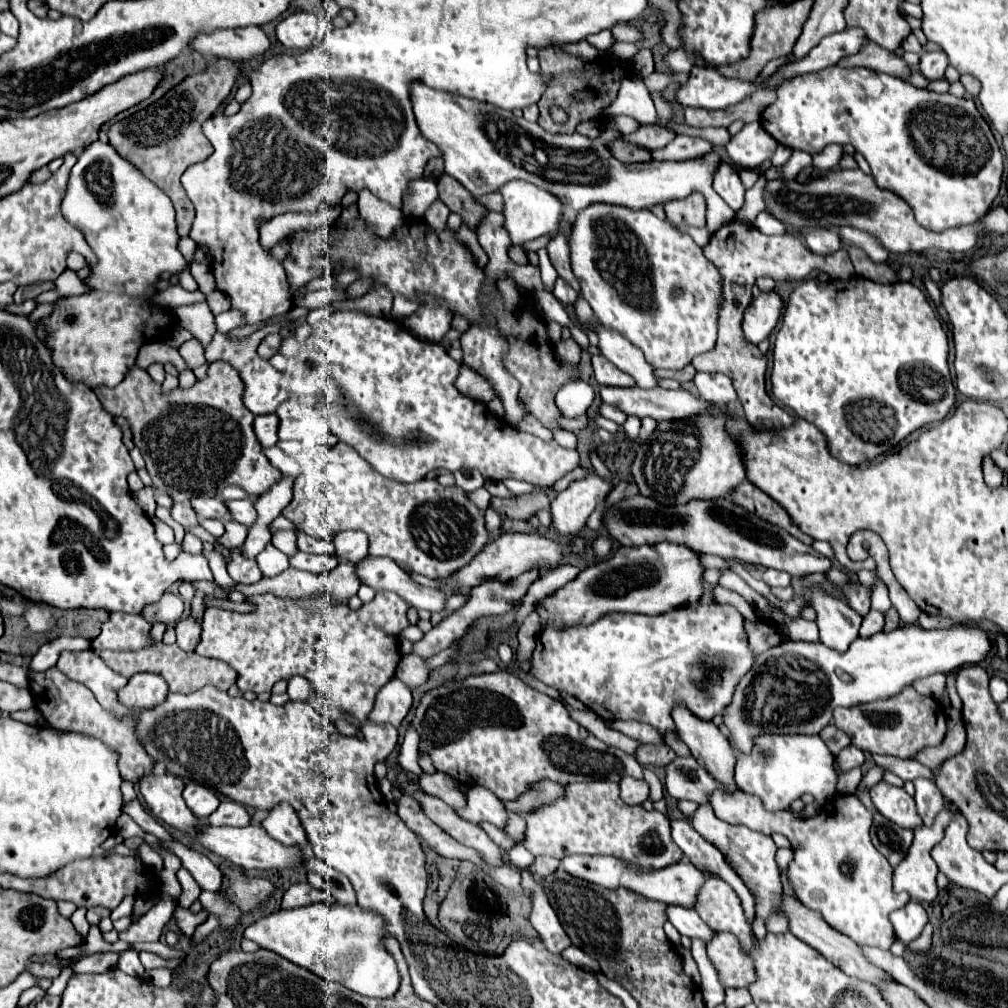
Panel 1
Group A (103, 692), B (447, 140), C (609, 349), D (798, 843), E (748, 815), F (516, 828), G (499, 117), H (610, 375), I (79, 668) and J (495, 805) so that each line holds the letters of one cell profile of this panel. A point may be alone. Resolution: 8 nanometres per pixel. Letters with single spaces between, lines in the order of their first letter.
A I
B G
C
D E
F
H
J

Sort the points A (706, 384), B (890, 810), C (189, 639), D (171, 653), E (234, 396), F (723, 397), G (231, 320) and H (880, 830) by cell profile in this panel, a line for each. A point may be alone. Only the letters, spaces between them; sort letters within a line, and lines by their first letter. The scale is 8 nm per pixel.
A F
B
C
D
E
G
H

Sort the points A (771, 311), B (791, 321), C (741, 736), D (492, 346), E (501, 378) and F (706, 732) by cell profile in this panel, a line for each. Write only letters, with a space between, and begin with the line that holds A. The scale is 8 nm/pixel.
A
B
C
D E
F

